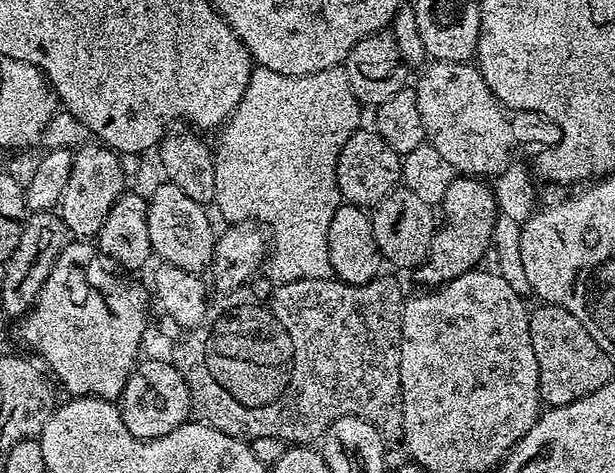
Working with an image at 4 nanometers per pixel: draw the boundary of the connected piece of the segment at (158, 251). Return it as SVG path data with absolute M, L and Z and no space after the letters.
M162 182L147 197L147 234L151 234L153 256L158 261L179 266L179 270L187 270L198 274L204 273L212 265L213 251L217 245L217 236L213 232L213 224L209 221L206 205L187 198L179 186Z

